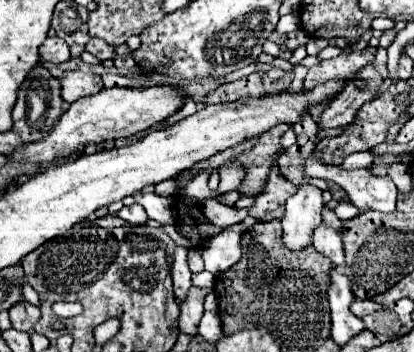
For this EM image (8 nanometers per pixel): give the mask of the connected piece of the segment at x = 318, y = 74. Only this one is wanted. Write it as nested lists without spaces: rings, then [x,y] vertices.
[[[360,50],[360,52],[340,54],[332,60],[322,60],[318,66],[308,68],[308,74],[304,78],[304,90],[312,90],[314,86],[324,84],[328,80],[344,82],[372,60],[374,60],[374,50]]]

